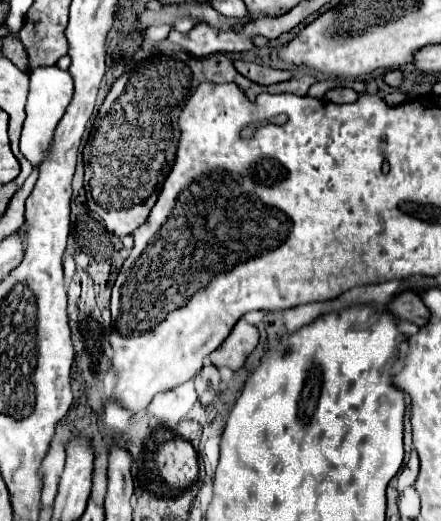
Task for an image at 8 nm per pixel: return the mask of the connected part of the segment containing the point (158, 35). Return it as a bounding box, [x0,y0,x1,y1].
[143,25,171,41]

